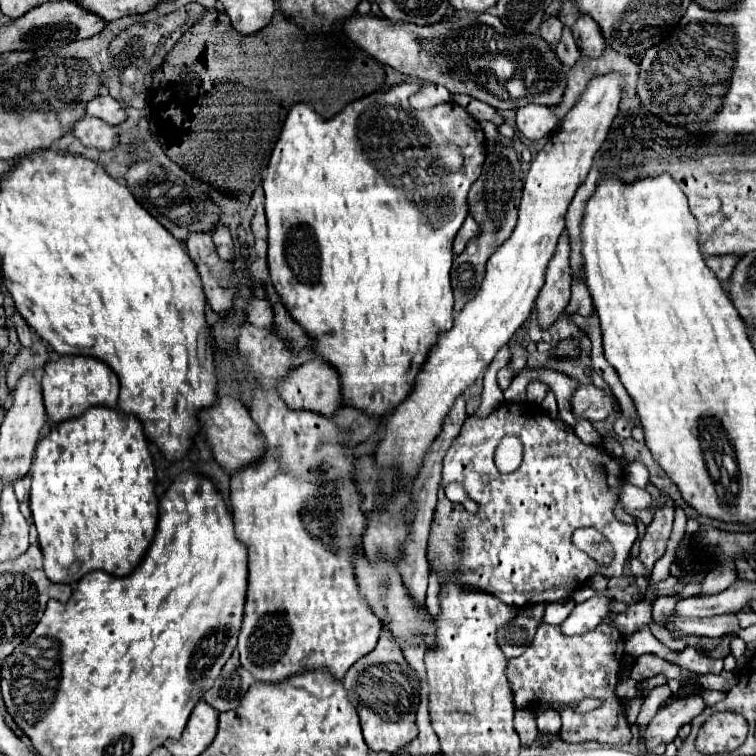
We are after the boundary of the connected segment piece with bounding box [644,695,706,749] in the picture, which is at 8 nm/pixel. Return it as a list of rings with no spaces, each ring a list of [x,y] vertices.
[[[690,695],[684,699],[674,699],[666,707],[660,707],[650,725],[644,729],[644,743],[648,749],[668,745],[678,735],[680,727],[690,723],[696,715],[704,711],[704,701],[700,695]]]

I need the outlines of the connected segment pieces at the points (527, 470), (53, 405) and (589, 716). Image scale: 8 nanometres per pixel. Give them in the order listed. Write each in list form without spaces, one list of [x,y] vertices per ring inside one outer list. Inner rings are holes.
[[[502,403],[484,419],[468,417],[462,425],[460,435],[454,439],[444,457],[442,483],[438,489],[438,505],[428,541],[428,563],[438,569],[440,581],[446,581],[450,577],[448,573],[460,573],[458,581],[464,583],[466,587],[488,591],[506,605],[518,609],[570,597],[578,587],[586,583],[588,577],[596,573],[604,575],[606,579],[620,577],[624,563],[630,555],[630,549],[638,537],[636,525],[622,523],[614,515],[614,509],[622,493],[622,479],[624,479],[622,465],[610,453],[606,453],[602,447],[584,445],[572,431],[566,431],[564,425],[544,415],[540,405]],[[508,435],[522,437],[524,459],[514,473],[504,475],[494,465],[494,451],[498,443]],[[448,483],[462,483],[468,497],[478,503],[478,513],[472,515],[460,503],[452,503],[444,495]],[[578,527],[592,527],[604,533],[606,541],[612,545],[614,555],[610,565],[598,565],[592,557],[588,557],[584,551],[572,545],[570,537]],[[460,543],[464,545],[462,561],[454,557],[454,549]]]
[[[60,355],[56,361],[48,361],[42,375],[42,393],[46,413],[54,423],[78,417],[88,407],[118,407],[118,377],[116,373],[100,359],[86,355]]]
[[[542,623],[532,639],[532,645],[528,645],[520,657],[508,659],[508,679],[516,693],[516,707],[556,707],[562,717],[560,737],[566,743],[594,741],[600,745],[622,747],[632,739],[630,725],[626,721],[626,705],[616,695],[622,657],[624,637],[622,633],[618,637],[618,629],[614,625],[600,623],[584,635],[564,637],[560,627]],[[586,697],[600,699],[602,705],[588,713],[580,713],[578,705]]]

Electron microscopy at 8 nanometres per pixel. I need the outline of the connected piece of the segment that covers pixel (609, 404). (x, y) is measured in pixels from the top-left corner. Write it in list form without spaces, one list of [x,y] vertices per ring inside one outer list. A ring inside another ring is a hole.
[[[578,385],[572,395],[572,413],[576,419],[602,421],[614,409],[614,399],[594,385]]]

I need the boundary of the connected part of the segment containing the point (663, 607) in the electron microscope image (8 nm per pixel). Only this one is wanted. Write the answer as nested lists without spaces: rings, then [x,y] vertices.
[[[658,597],[652,605],[652,617],[654,621],[658,621],[660,627],[666,627],[666,621],[670,617],[670,613],[674,611],[674,605],[676,605],[678,597]]]

